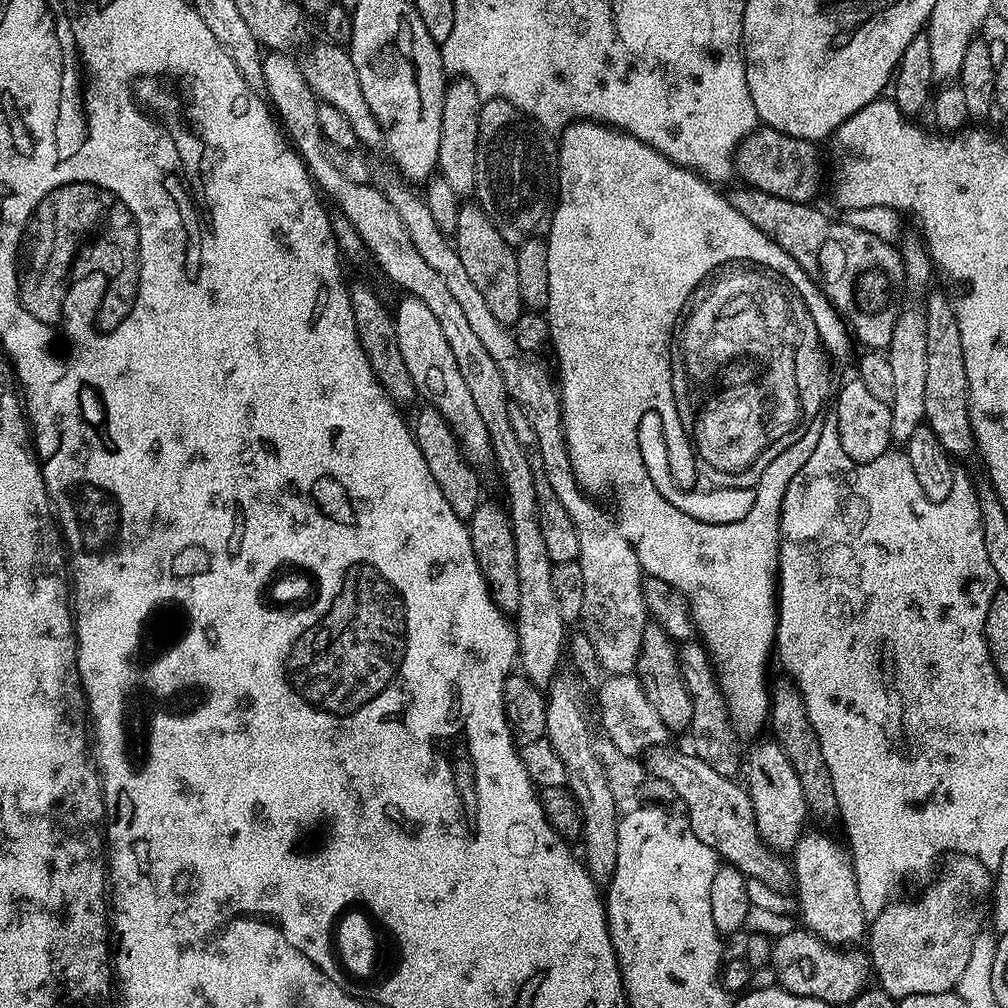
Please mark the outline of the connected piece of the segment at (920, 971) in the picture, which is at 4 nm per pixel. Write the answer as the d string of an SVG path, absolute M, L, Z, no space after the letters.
M952 854L943 864L939 869L940 877L917 900L912 900L909 904L889 902L871 921L870 931L866 936L866 948L870 953L874 980L887 996L897 1002L910 994L942 994L953 991L966 970L966 962L970 962L970 954L976 948L976 938L981 931L980 907L983 904L985 907L993 891L993 875L973 856Z

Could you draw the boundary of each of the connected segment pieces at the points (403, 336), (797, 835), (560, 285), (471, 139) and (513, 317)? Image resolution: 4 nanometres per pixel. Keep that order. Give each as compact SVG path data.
M411 294L403 297L397 308L394 308L396 322L396 337L398 338L398 350L402 350L402 362L406 362L406 370L414 382L418 396L424 399L425 405L436 408L442 418L452 425L456 437L460 440L460 449L464 451L464 457L473 466L493 463L493 452L490 434L486 425L474 406L474 397L466 382L462 378L462 370L458 370L458 362L454 353L450 350L450 342L446 342L446 334L438 318L422 302Z
M767 739L754 745L749 756L747 753L746 791L752 803L760 839L772 851L788 854L795 849L796 843L804 835L804 819L809 819L810 813L806 806L806 798L802 794L802 782L798 782L798 774L794 774L790 758L786 758L783 746L777 744L775 739Z
M577 120L576 123L568 125L558 136L558 151L560 153L560 179L558 181L558 199L552 225L546 237L548 245L548 269L550 270L550 294L548 295L548 307L546 315L552 342L551 351L556 351L556 364L560 367L558 372L558 387L560 389L560 409L564 415L564 437L568 443L568 453L572 469L576 475L576 481L581 488L593 497L600 498L603 492L612 491L616 495L616 508L614 507L614 519L620 525L622 534L630 542L630 546L638 554L638 562L641 569L647 575L658 578L666 582L671 588L677 588L688 602L688 611L692 613L692 621L696 624L696 631L704 648L710 653L713 665L718 666L718 679L720 688L724 692L724 697L728 703L728 713L732 716L733 724L737 725L741 733L756 732L760 727L765 727L769 719L768 705L770 703L770 684L764 681L764 671L768 668L768 655L773 655L776 643L776 602L778 599L778 569L780 567L780 511L782 502L786 494L786 486L804 465L804 461L814 454L819 435L822 434L824 425L824 414L829 411L830 405L834 400L834 393L838 388L836 371L848 360L848 355L854 349L854 340L850 335L845 323L836 313L831 302L824 297L816 281L808 277L758 226L746 222L738 210L734 210L731 199L719 192L715 183L704 179L698 172L691 172L689 168L678 166L672 160L668 160L658 150L654 150L646 142L634 138L629 132L622 132L618 128L613 128L607 124L601 124L595 120Z
M456 78L444 89L442 102L442 134L438 146L438 172L450 182L454 194L468 198L476 191L476 159L478 158L478 126L482 98L466 78Z
M461 203L458 226L454 233L454 247L458 258L462 258L462 266L466 266L466 274L470 274L474 286L478 286L482 299L494 314L494 318L509 326L516 325L526 312L522 302L522 289L518 287L516 248L508 244L502 234L498 234L494 222L490 222L488 215L480 209L479 203Z

